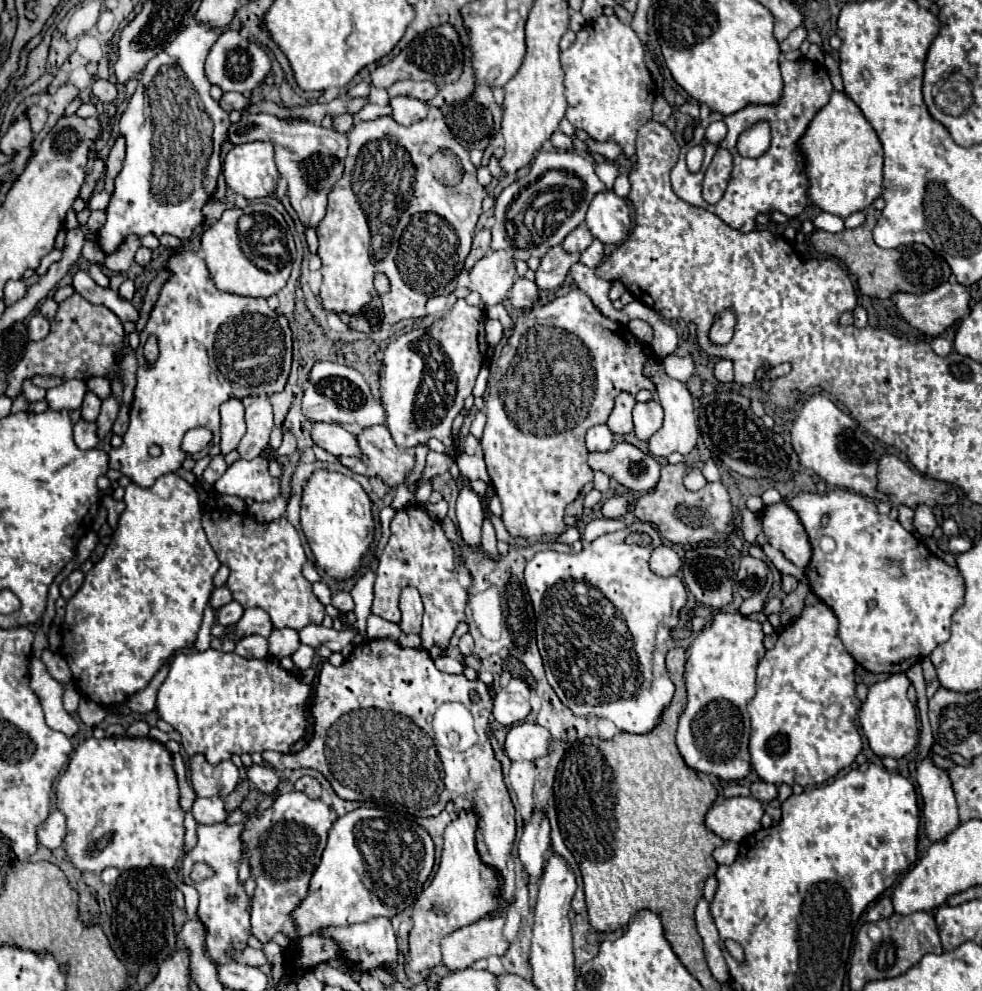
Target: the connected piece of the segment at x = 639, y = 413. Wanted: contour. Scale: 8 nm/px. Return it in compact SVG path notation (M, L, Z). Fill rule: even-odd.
M645 401L635 403L633 409L633 423L635 423L635 435L643 441L647 441L663 423L663 409L657 401Z

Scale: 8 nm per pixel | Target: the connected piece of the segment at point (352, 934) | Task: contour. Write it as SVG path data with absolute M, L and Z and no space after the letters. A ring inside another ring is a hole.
M375 917L351 927L325 929L323 933L339 943L349 967L367 971L385 963L393 965L397 961L397 935L391 927L391 921L385 917Z

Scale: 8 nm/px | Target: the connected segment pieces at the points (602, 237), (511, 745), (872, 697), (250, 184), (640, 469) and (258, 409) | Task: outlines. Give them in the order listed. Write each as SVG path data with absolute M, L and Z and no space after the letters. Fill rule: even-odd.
M611 163L595 165L597 175L605 183L605 191L597 193L587 211L587 227L595 239L603 243L621 243L631 227L627 201L613 191L613 181L619 175Z
M517 723L507 733L503 751L511 761L519 759L537 759L547 753L549 747L549 733L547 729L539 727L537 723Z
M897 673L885 681L873 683L867 691L867 699L859 707L859 723L861 723L863 735L867 737L871 751L881 759L885 757L901 759L911 751L915 751L917 747L919 727L917 727L915 705L907 699L909 683L911 681L907 679L905 673Z
M263 141L235 145L223 161L223 177L229 189L245 199L261 199L271 195L279 181L273 145Z
M617 443L605 453L589 453L589 467L603 471L635 493L651 491L659 481L659 463L631 443Z
M267 395L255 397L255 401L245 409L245 421L247 433L241 439L237 451L241 459L255 459L269 443L269 433L273 429L273 411Z

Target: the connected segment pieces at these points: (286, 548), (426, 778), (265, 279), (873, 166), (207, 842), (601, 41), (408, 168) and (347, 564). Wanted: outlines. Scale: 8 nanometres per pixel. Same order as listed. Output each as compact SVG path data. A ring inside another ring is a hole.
M211 511L203 513L203 529L217 559L231 571L225 585L235 601L239 601L245 609L263 609L275 629L291 627L299 631L307 623L321 625L325 607L313 595L311 583L301 575L305 553L299 533L285 517L259 523L249 515L233 511Z
M369 639L361 645L357 645L351 655L343 661L343 665L339 667L333 667L329 661L323 663L321 671L319 671L319 683L315 687L315 693L313 693L313 703L311 703L311 717L313 717L313 737L311 741L299 751L299 753L275 753L275 751L263 751L263 761L269 763L273 769L279 769L279 771L285 771L285 769L299 769L299 767L311 767L311 769L317 769L321 771L327 781L331 783L333 791L341 797L341 799L347 799L347 801L361 801L361 803L373 803L373 805L379 805L381 799L391 799L395 803L401 803L411 815L415 817L435 817L439 815L443 809L445 809L445 803L447 801L453 801L455 807L463 809L463 811L475 811L477 819L479 819L479 829L477 829L477 851L479 851L479 857L481 861L491 867L501 883L505 881L505 875L507 875L507 859L511 855L511 849L513 849L513 843L515 843L515 807L511 803L511 797L509 797L509 791L503 783L503 773L501 773L501 765L499 761L495 759L493 755L493 749L491 749L491 743L487 739L487 725L491 721L491 709L493 709L493 701L491 701L491 693L489 693L489 687L483 683L483 681L469 681L465 675L449 675L449 673L443 673L435 667L433 659L429 657L429 651L425 649L405 649L401 647L399 643L391 641L391 639ZM447 701L459 701L463 703L473 719L475 719L475 729L477 729L477 735L479 735L479 741L467 749L467 753L455 753L451 749L445 749L441 747L437 741L435 741L435 735L433 735L433 727L431 727L431 721L433 721L433 713L435 713L435 707L439 707L441 703L447 703Z
M265 203L250 204L244 209L227 209L221 219L217 223L213 223L201 237L201 249L205 253L205 263L211 271L211 279L215 283L215 287L219 291L225 291L225 293L235 293L235 295L247 295L247 297L271 297L275 295L281 287L285 287L287 279L289 279L289 273L291 273L291 265L287 263L283 269L279 269L277 273L267 273L259 267L255 267L241 251L239 247L239 235L237 235L237 219L243 214L252 213L267 213L271 215L280 228L284 231L288 226L283 216L272 206Z
M831 93L831 101L813 117L811 125L807 125L803 137L799 139L799 151L809 177L807 199L821 211L849 217L855 211L863 211L881 195L881 141L871 123L863 117L861 109L845 93Z
M215 823L215 825L197 825L197 845L187 851L183 859L183 883L191 885L199 893L199 919L203 921L207 929L207 953L215 963L227 963L231 957L227 957L227 951L243 949L247 945L249 931L249 897L243 891L243 885L237 879L237 869L241 861L241 833L243 825L227 825L227 823ZM195 863L207 863L213 869L213 875L209 879L203 879L199 883L189 879L191 867Z
M601 15L593 23L585 25L577 33L577 41L561 53L561 65L565 71L565 97L567 113L565 119L575 127L583 129L595 141L613 141L621 147L625 157L635 153L637 131L651 119L651 107L655 101L655 89L645 65L645 51L629 25L623 25L615 15Z
M379 117L353 125L347 135L349 151L345 157L343 177L331 187L327 215L317 225L319 257L323 261L323 307L333 313L359 313L377 295L373 279L377 273L383 273L389 279L389 291L379 295L383 297L385 321L397 323L401 319L425 317L427 299L431 295L447 295L447 289L453 289L461 265L469 255L475 223L481 215L481 201L487 197L485 187L479 185L475 177L477 167L469 161L469 151L451 137L451 131L443 119L423 119L403 127L393 117ZM439 149L451 149L455 153L453 165L463 167L463 177L457 185L445 185L437 181L445 175L457 175L457 169L451 169L449 173L447 163L433 157L433 153Z
M317 469L309 481L303 487L303 495L301 495L301 529L309 541L309 547L315 555L317 565L331 577L335 579L347 579L351 577L355 571L359 571L361 567L361 559L365 555L365 551L369 549L371 541L373 541L373 531L375 531L375 523L371 517L371 501L369 495L363 491L363 487L337 471L325 471L325 469Z

